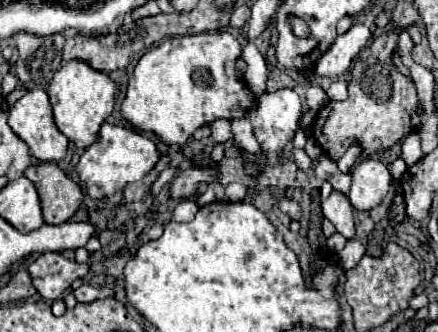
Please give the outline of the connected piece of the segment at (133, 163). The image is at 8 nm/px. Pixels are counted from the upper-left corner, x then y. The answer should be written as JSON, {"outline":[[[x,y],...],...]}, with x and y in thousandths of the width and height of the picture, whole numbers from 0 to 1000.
{"outline":[[[237,370],[228,389],[228,419],[187,461],[174,515],[183,527],[183,545],[196,551],[201,587],[228,599],[228,593],[251,593],[265,575],[279,575],[301,545],[324,539],[361,491],[361,479],[365,461],[338,413],[311,401],[306,389]]]}

